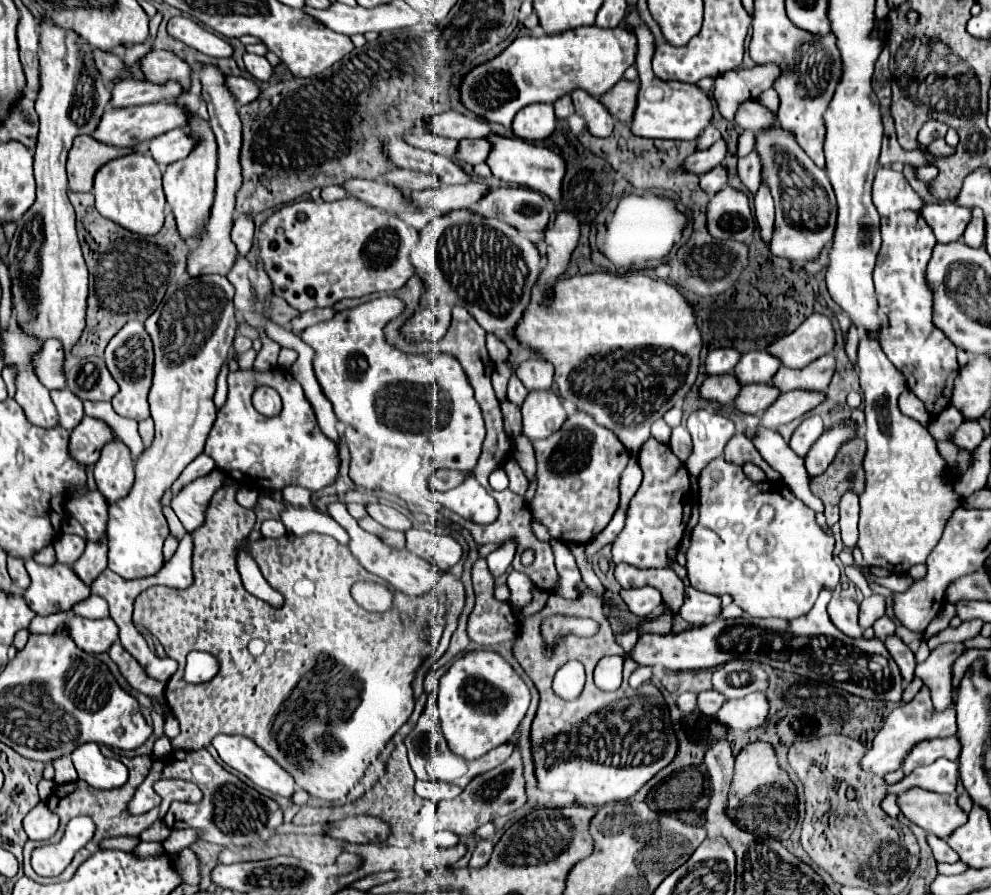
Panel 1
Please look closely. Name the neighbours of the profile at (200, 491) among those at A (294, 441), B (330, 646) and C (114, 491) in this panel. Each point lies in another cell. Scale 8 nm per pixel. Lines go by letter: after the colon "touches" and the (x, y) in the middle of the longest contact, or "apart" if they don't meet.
A: touches (222, 471)
B: touches (206, 507)
C: apart

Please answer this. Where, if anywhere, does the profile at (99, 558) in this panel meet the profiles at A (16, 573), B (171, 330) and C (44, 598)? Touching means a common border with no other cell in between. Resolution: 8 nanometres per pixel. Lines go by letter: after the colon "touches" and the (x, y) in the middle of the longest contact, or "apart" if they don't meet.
A: apart
B: touches (108, 550)
C: touches (78, 576)

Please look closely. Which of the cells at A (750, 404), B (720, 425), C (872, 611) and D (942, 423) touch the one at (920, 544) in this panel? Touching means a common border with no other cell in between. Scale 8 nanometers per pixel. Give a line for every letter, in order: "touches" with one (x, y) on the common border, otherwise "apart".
A: apart
B: apart
C: apart
D: touches (930, 433)

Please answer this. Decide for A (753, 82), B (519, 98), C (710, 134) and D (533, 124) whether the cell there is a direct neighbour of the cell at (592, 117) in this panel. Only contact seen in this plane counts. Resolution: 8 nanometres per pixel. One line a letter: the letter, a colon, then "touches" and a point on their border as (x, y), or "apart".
A: apart
B: touches (587, 93)
C: apart
D: apart

